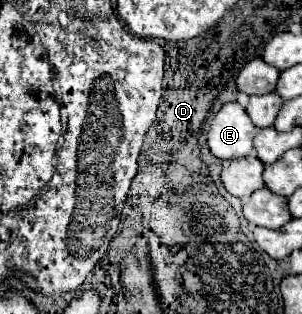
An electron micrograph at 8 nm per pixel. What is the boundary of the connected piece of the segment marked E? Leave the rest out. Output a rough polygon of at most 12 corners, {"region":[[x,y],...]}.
{"region":[[225,103],[209,123],[215,157],[253,151],[257,127],[239,103]]}

